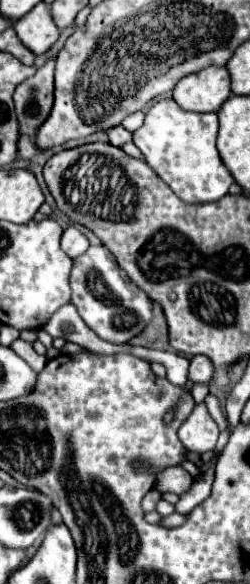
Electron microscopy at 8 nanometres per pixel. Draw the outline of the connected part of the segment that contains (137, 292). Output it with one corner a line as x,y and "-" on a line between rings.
103,245
89,247
81,257
73,259
69,285
71,303
85,325
109,343
129,343
153,319
153,301
149,295
129,281
127,273
119,269
115,257

